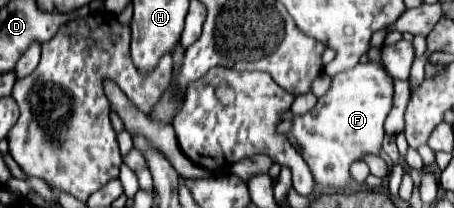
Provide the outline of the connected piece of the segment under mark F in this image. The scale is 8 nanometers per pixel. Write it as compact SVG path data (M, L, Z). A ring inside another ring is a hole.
M356 64L352 70L340 72L332 78L330 90L318 98L318 104L304 116L294 118L290 142L300 146L300 154L310 166L314 180L326 192L346 190L350 178L350 164L362 154L378 154L384 138L384 120L392 108L392 78L382 64Z

